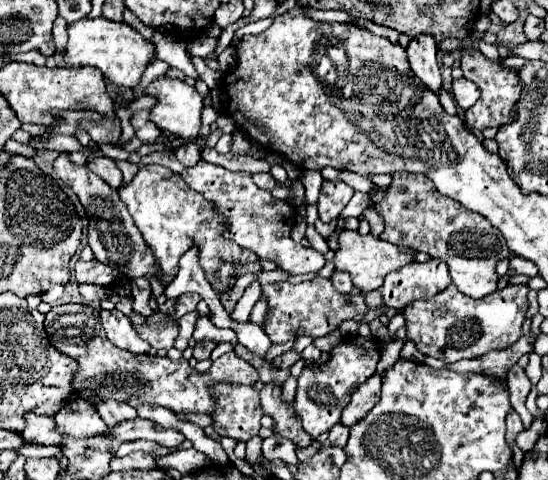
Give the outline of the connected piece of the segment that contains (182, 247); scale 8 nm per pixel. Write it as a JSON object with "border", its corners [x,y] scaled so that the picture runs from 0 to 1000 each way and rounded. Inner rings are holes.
{"border":[[[259,344],[248,360],[248,369],[241,373],[241,381],[226,385],[223,394],[215,394],[223,423],[234,431],[248,473],[255,477],[263,502],[270,506],[270,515],[277,519],[277,531],[288,548],[288,581],[296,594],[307,594],[321,569],[325,569],[325,544],[328,535],[347,519],[358,515],[361,519],[361,540],[365,540],[365,556],[376,569],[376,581],[383,585],[387,602],[394,610],[416,606],[416,598],[423,598],[427,581],[449,569],[474,569],[474,540],[467,527],[434,515],[423,498],[405,494],[416,460],[409,448],[398,448],[391,440],[391,423],[376,419],[365,402],[343,394],[328,365],[310,356],[307,348],[285,348],[285,344]],[[405,548],[423,548],[431,556],[427,581],[420,590],[398,585],[394,569],[401,560]]]}

